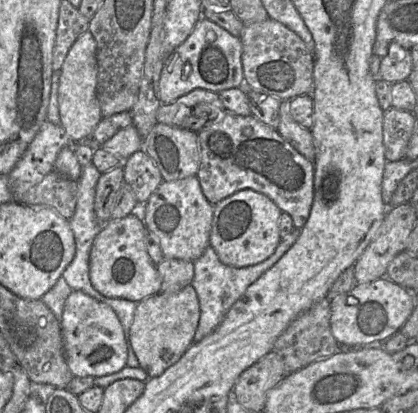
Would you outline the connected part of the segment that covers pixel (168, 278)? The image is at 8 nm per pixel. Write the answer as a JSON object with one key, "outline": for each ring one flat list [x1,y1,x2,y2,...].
{"outline":[[163,258,157,265,161,278,159,293,175,293,191,284,194,277,194,261]]}

